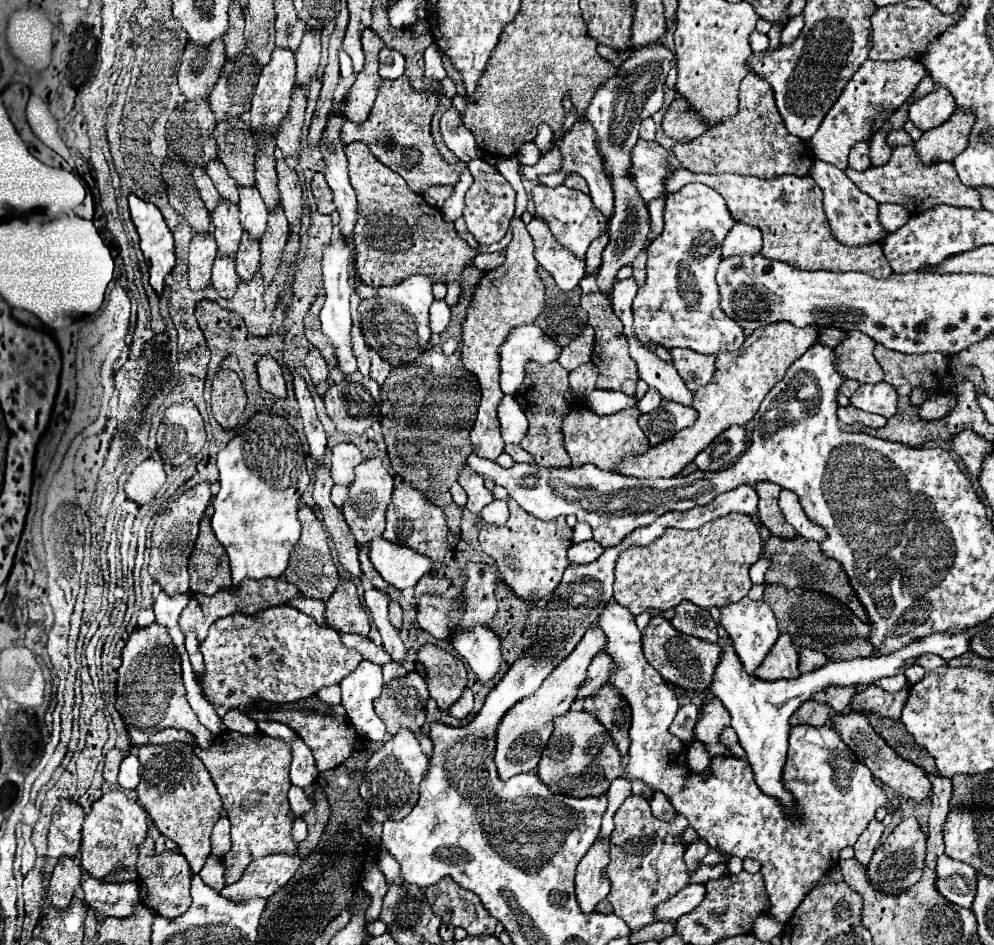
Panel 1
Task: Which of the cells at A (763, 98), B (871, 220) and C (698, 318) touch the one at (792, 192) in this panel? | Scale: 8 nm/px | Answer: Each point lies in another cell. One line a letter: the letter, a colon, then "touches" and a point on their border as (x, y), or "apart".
A: touches (740, 174)
B: touches (828, 223)
C: touches (712, 190)

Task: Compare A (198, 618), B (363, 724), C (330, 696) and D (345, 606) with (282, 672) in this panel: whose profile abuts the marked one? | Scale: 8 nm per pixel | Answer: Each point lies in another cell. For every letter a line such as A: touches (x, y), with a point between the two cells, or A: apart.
A: touches (265, 609)
B: touches (351, 672)
C: touches (326, 685)
D: touches (334, 628)

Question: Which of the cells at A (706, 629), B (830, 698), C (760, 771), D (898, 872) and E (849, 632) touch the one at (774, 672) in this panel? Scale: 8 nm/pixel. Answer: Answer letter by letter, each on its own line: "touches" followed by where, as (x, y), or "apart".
A: apart
B: apart
C: touches (774, 679)
D: apart
E: touches (791, 639)

